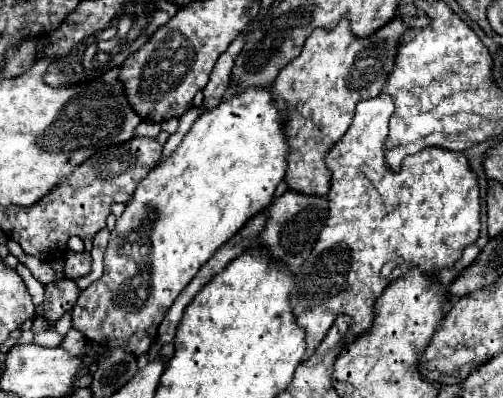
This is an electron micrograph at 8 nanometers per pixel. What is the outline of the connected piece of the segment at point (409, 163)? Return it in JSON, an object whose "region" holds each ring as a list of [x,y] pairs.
{"region":[[[388,95],[360,101],[356,115],[344,137],[326,155],[326,167],[332,171],[330,193],[328,193],[328,221],[318,235],[310,261],[296,273],[296,285],[292,289],[292,313],[298,325],[306,331],[306,353],[308,359],[320,341],[326,337],[338,315],[352,317],[352,329],[368,331],[372,325],[374,301],[382,291],[418,267],[424,275],[434,275],[440,269],[450,269],[462,257],[464,247],[476,243],[480,231],[480,191],[476,175],[472,173],[468,159],[462,153],[446,151],[440,147],[428,147],[416,155],[406,157],[398,173],[384,165],[384,137],[388,135],[388,119],[394,113],[394,103]]]}

